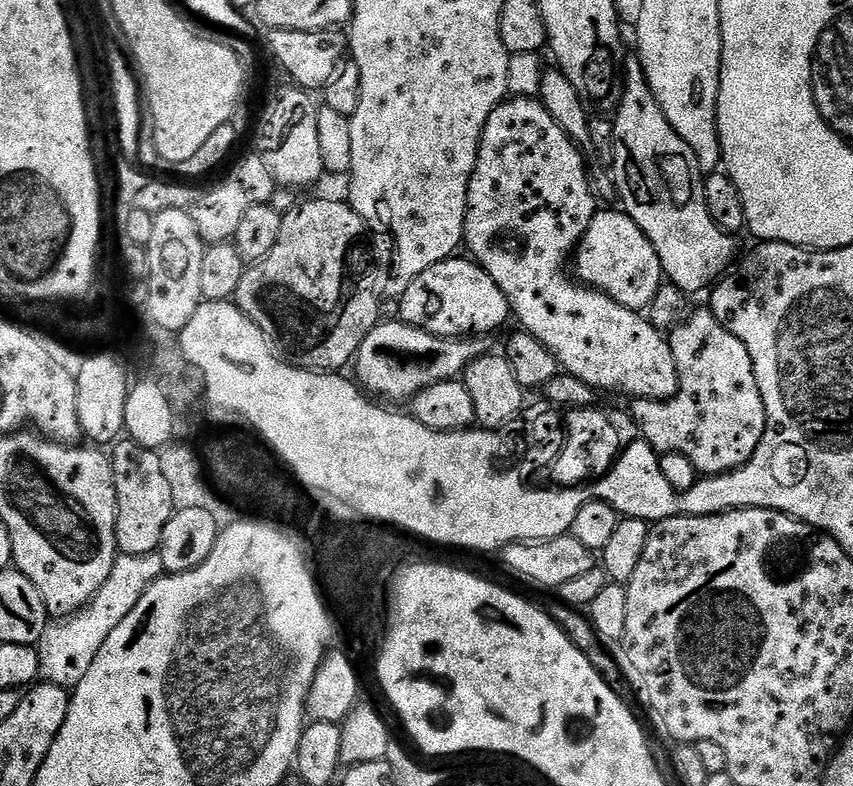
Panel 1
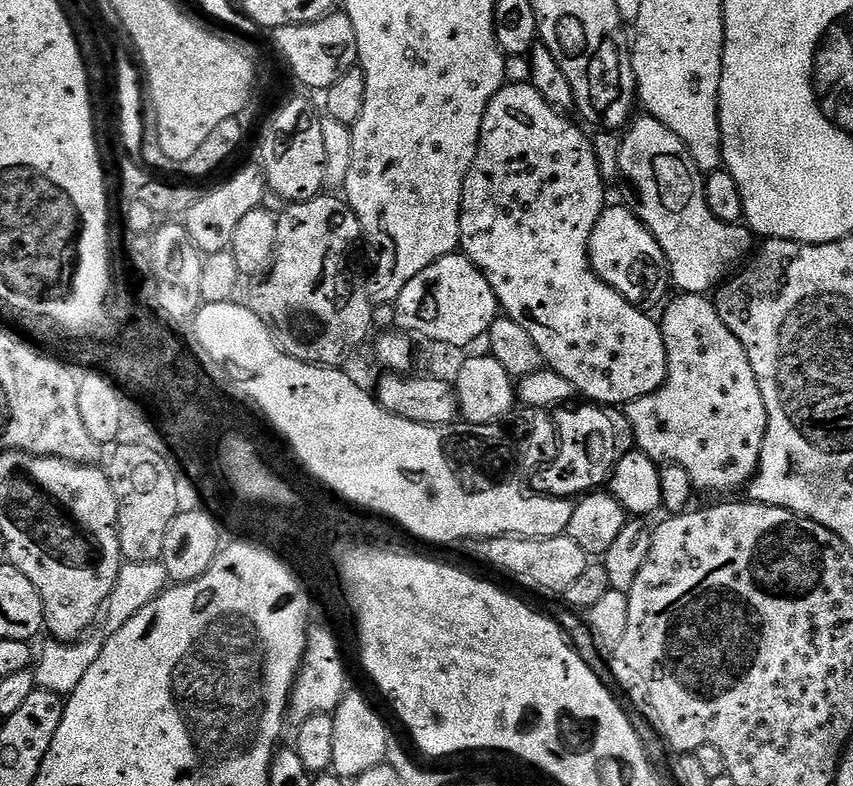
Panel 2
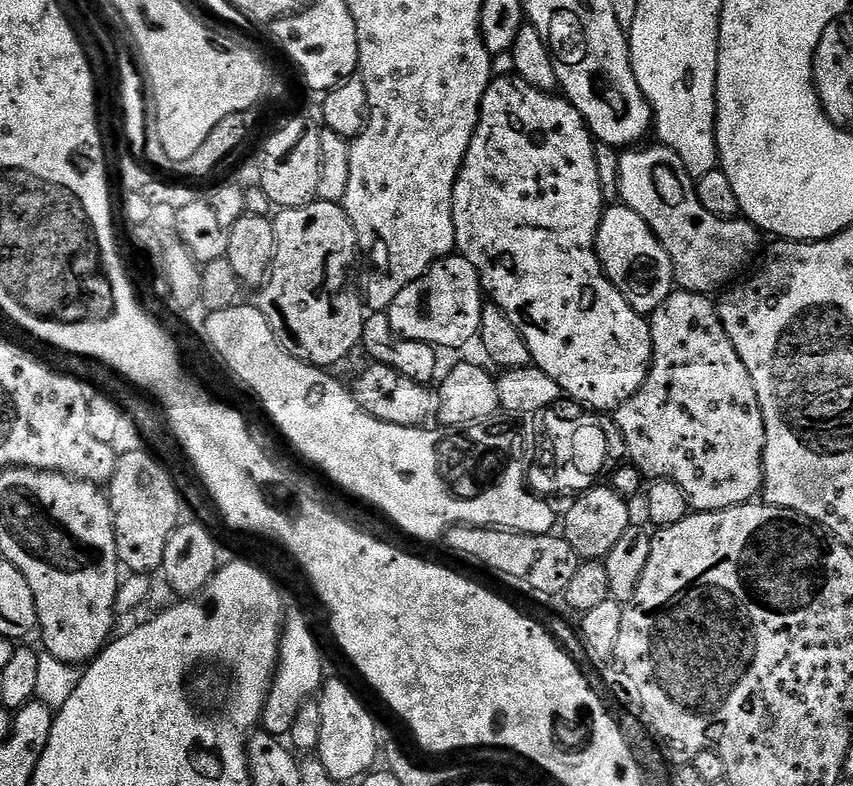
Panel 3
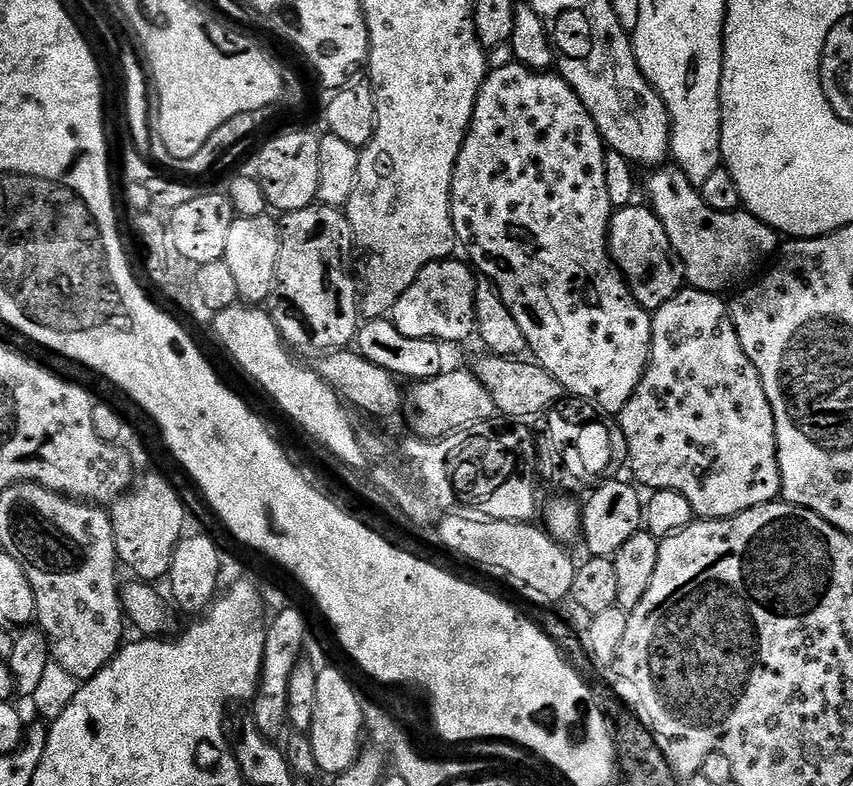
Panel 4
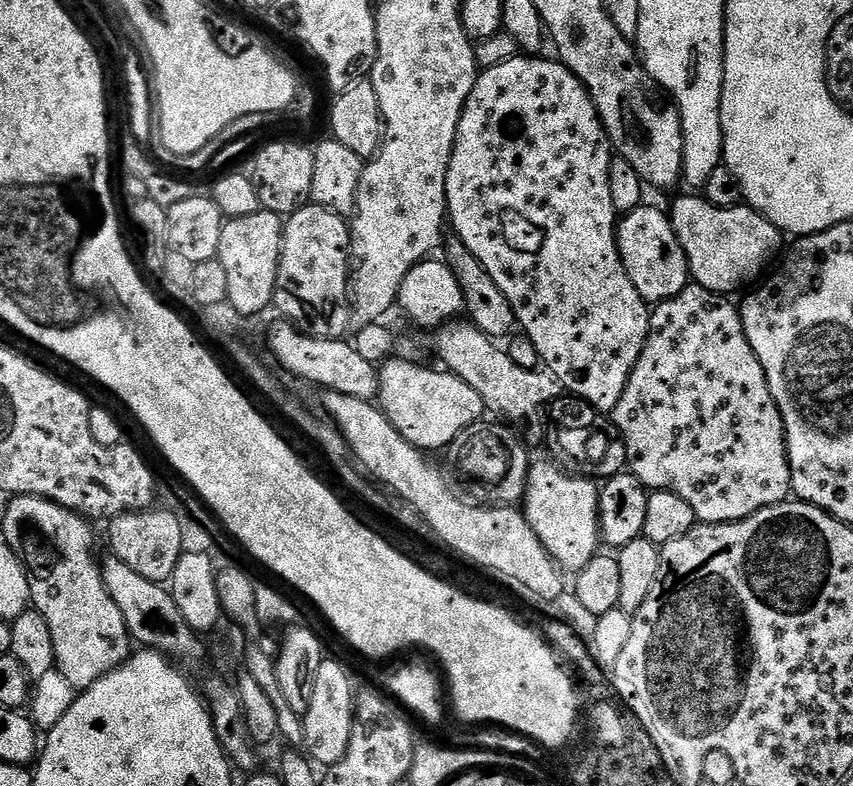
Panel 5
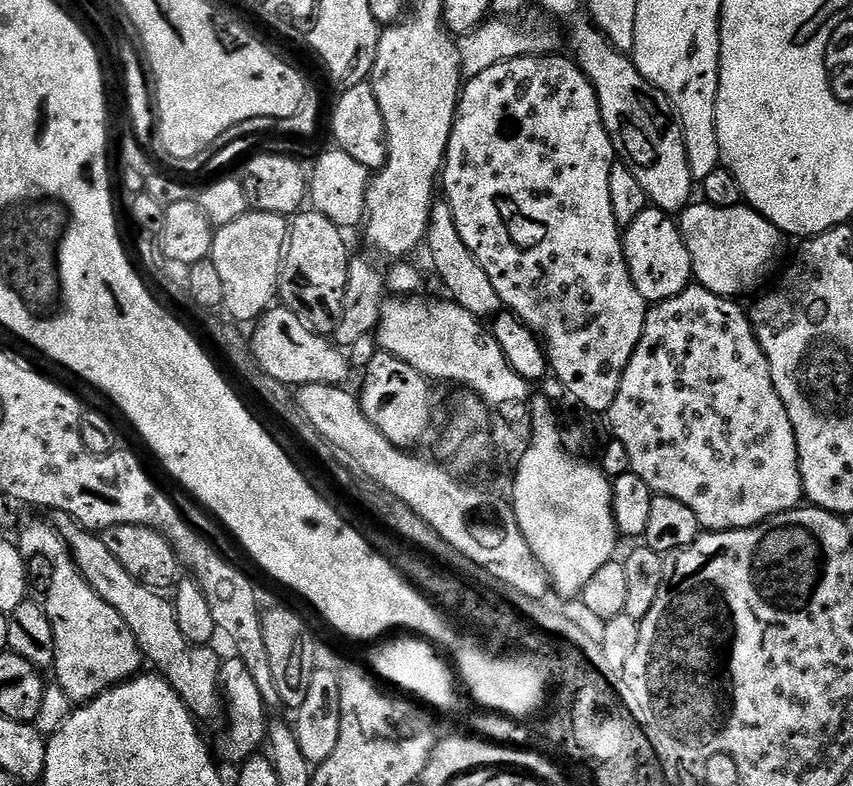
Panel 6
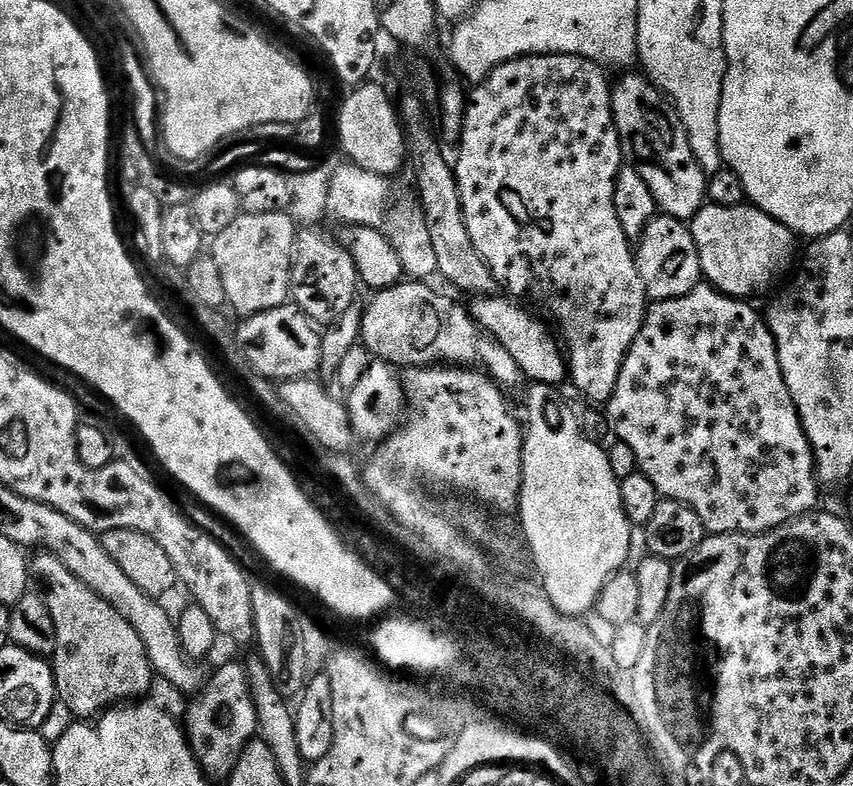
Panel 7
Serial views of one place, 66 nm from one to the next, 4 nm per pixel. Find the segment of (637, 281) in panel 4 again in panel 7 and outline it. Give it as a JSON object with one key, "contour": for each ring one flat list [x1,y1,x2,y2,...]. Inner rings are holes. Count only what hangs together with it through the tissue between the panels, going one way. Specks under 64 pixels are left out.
{"contour":[[658,214,646,226,635,245,636,265,649,301,682,298,702,283,700,255,692,237,692,229,685,221]]}

